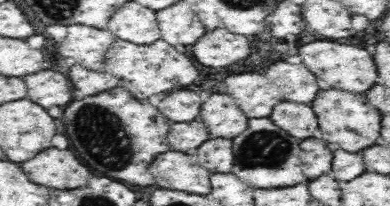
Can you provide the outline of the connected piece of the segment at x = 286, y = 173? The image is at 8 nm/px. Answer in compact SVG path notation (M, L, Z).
M270 117L247 118L246 128L231 141L234 155L231 172L253 189L278 189L308 182L300 155L301 139L290 136Z

